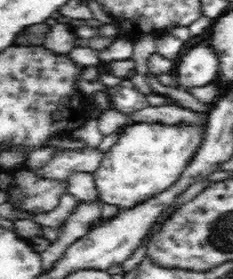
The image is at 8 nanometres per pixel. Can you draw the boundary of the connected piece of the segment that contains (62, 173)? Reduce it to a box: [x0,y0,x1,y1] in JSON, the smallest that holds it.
[40,146,106,178]

